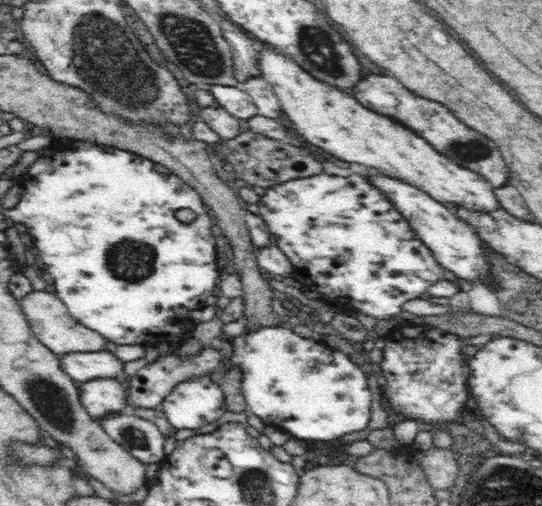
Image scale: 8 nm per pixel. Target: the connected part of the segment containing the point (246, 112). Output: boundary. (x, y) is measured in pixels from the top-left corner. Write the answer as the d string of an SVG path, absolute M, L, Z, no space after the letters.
M214 84L214 86L202 86L204 90L208 90L216 102L220 104L220 108L224 108L226 112L230 112L232 116L240 118L240 120L250 120L252 116L258 116L258 108L254 104L254 98L240 90L240 88L234 88L234 86L220 86L220 84Z

